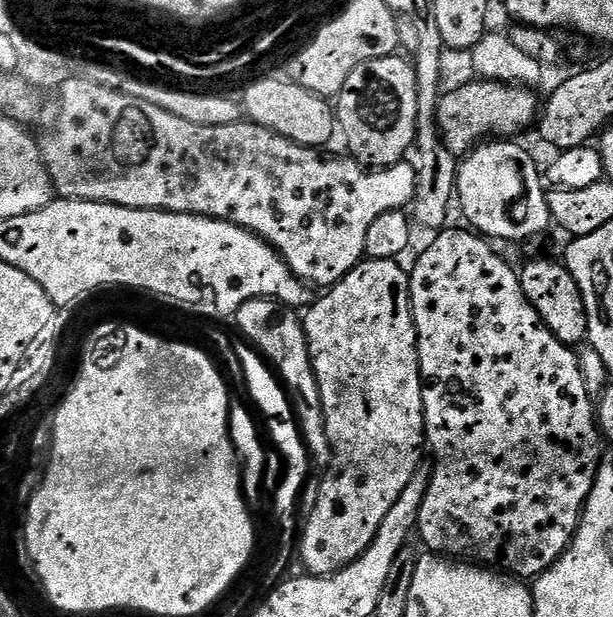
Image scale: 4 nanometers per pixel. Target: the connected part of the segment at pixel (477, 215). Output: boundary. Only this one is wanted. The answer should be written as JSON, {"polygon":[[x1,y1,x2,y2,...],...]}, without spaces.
{"polygon":[[486,139,464,154,457,167,455,197,461,216,469,221,470,228,493,241,523,241,551,225,549,193,542,170,540,173,532,155,513,141]]}

